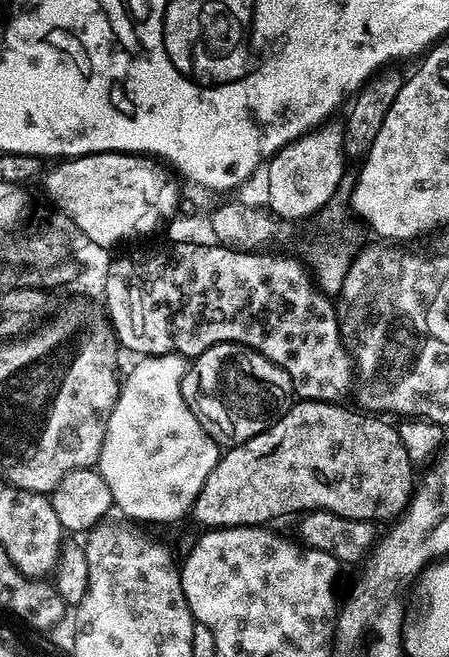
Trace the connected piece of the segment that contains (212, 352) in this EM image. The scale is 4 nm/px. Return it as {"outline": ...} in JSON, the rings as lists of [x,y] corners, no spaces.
{"outline":[[[215,344],[210,346],[194,360],[194,376],[200,386],[200,397],[194,400],[194,411],[200,418],[200,424],[208,431],[217,444],[244,444],[250,438],[262,434],[273,422],[285,416],[294,403],[292,379],[286,370],[270,362],[262,353],[247,348],[244,344]]]}

